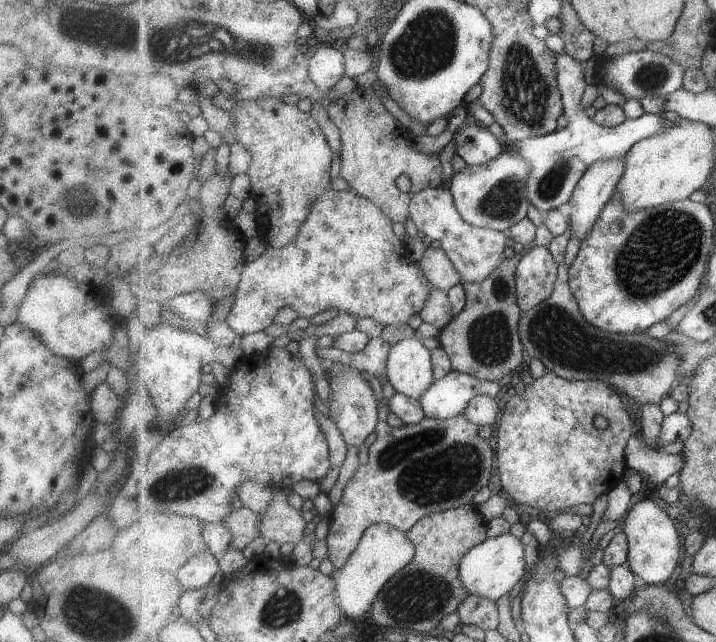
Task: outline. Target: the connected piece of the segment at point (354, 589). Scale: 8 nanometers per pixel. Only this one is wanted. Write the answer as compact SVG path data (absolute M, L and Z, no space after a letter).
M377 523L370 526L355 552L349 556L349 562L341 570L335 570L332 574L335 580L337 602L346 619L367 617L375 598L385 588L387 581L407 564L411 564L415 554L416 546L407 533L397 530L390 524Z

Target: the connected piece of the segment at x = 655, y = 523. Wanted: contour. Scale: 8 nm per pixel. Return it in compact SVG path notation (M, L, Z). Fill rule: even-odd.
M643 499L635 503L629 514L624 519L624 531L628 534L630 550L627 566L639 577L640 582L647 585L660 585L667 582L675 572L678 573L680 563L683 559L683 542L681 534L675 528L675 522L669 518L669 514L662 510L653 500Z

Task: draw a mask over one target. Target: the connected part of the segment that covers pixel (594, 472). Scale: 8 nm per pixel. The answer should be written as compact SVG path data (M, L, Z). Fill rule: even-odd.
M547 370L541 378L533 379L521 396L511 397L504 406L496 436L496 461L503 493L510 501L553 515L579 504L593 504L621 483L628 470L623 450L627 450L632 437L631 422L621 396L607 382L567 380ZM600 415L607 419L605 430L598 430L595 425Z

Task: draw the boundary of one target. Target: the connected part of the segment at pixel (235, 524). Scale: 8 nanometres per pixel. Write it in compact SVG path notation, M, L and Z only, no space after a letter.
M245 506L231 512L224 522L229 530L233 532L233 542L231 542L230 549L243 550L255 538L263 537L263 534L259 532L259 528L257 528L261 518L263 518L261 513Z

